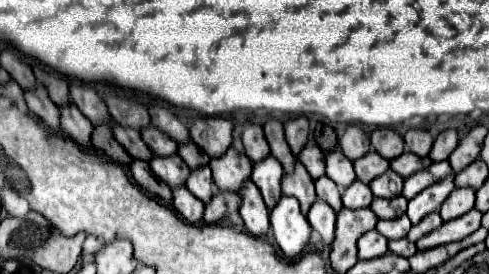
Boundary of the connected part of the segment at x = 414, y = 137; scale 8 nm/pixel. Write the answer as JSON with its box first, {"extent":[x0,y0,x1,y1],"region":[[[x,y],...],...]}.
{"extent":[405,130,433,156],"region":[[[409,130],[405,136],[405,152],[413,152],[417,156],[427,156],[433,146],[433,138],[425,130]]]}

